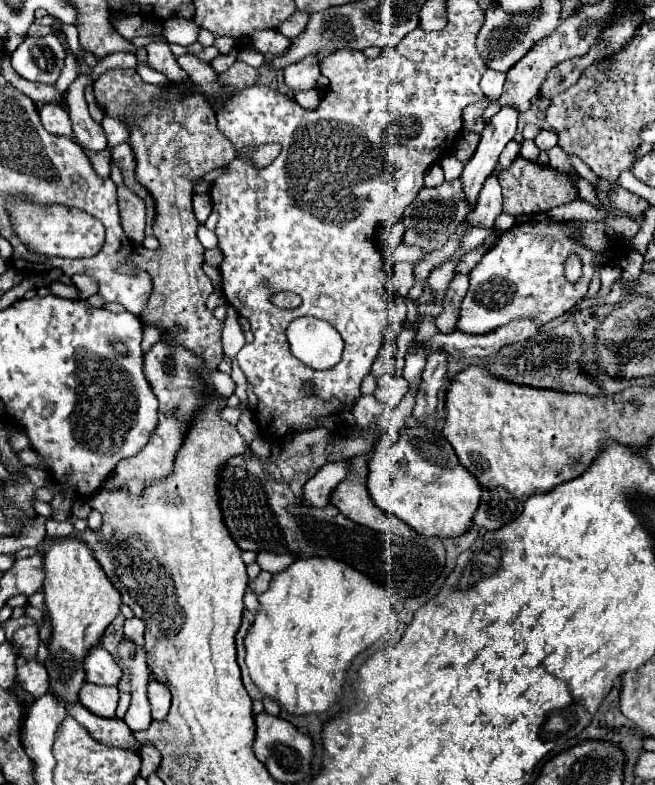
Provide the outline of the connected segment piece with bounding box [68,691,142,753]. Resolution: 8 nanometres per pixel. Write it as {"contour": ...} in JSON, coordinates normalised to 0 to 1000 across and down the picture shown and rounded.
{"contour":[[[182,882],[182,894],[177,904],[180,916],[159,916],[159,913],[147,913],[144,908],[137,908],[134,903],[128,903],[122,896],[113,896],[110,901],[104,901],[104,908],[119,916],[128,929],[147,939],[147,944],[156,944],[159,949],[171,949],[171,952],[183,952],[183,954],[198,954],[205,959],[214,959],[214,946],[208,944],[203,932],[189,921],[188,916],[198,898],[200,887],[194,882]]]}

